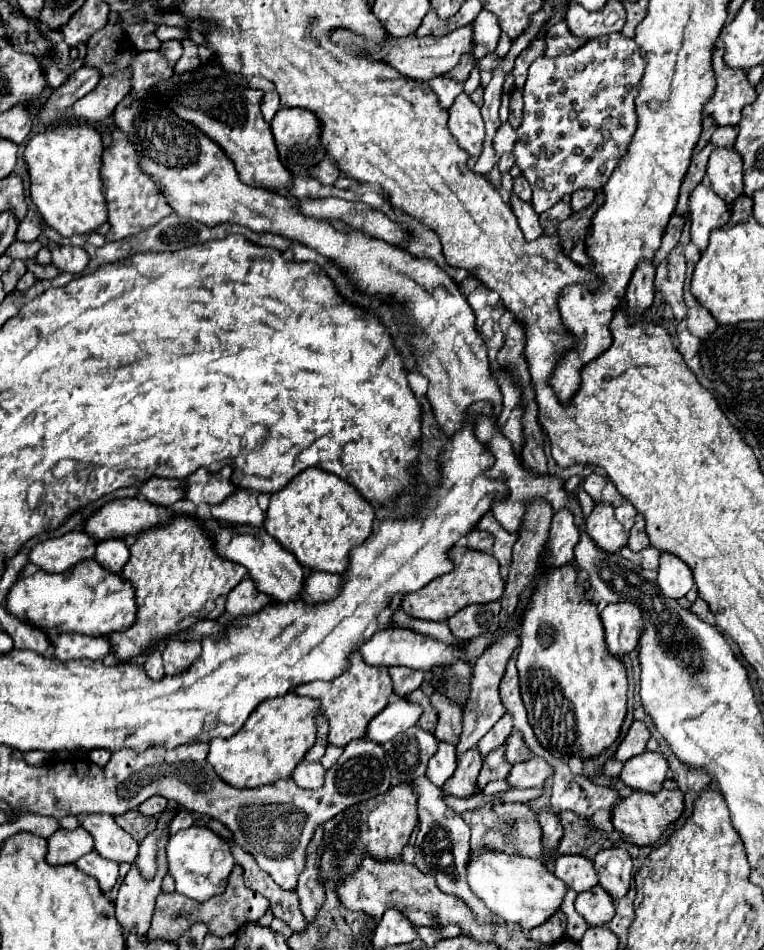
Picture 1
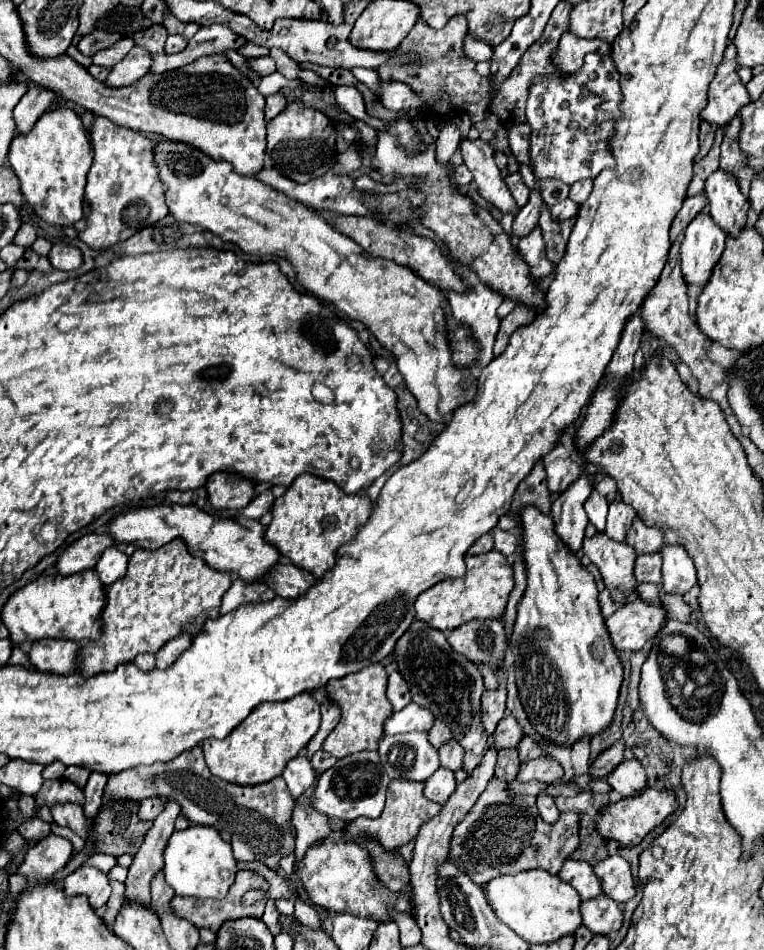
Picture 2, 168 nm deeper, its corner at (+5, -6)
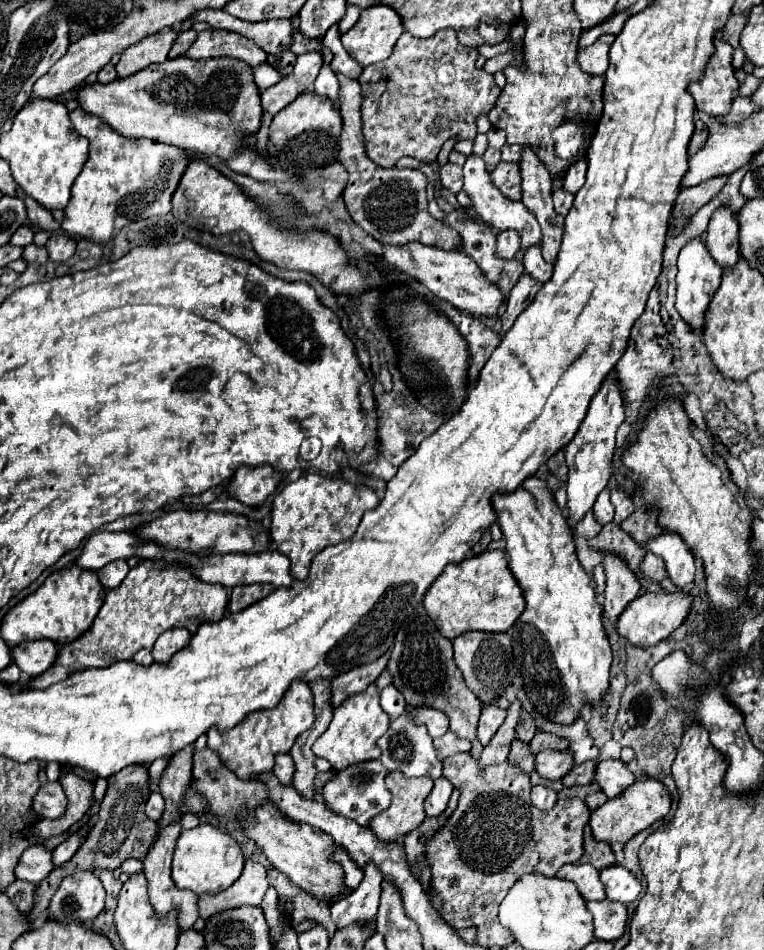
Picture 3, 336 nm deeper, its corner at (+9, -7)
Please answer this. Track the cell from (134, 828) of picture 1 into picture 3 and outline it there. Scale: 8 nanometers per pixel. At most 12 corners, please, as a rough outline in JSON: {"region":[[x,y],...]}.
{"region":[[147,766],[111,776],[77,854],[35,888],[25,918],[43,920],[61,880],[143,860],[157,822],[143,812]]}

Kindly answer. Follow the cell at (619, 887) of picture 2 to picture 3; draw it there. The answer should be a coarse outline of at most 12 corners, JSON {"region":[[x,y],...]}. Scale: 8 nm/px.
{"region":[[623,866],[601,870],[609,900],[629,904],[639,892],[639,880]]}

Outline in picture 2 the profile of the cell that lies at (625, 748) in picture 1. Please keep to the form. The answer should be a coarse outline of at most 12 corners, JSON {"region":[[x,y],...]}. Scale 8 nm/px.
{"region":[[621,741],[605,749],[591,765],[589,777],[605,777],[623,759]]}

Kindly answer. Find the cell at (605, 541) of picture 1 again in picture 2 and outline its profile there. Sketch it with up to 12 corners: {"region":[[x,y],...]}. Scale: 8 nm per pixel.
{"region":[[605,533],[583,541],[615,603],[637,591],[637,553]]}

